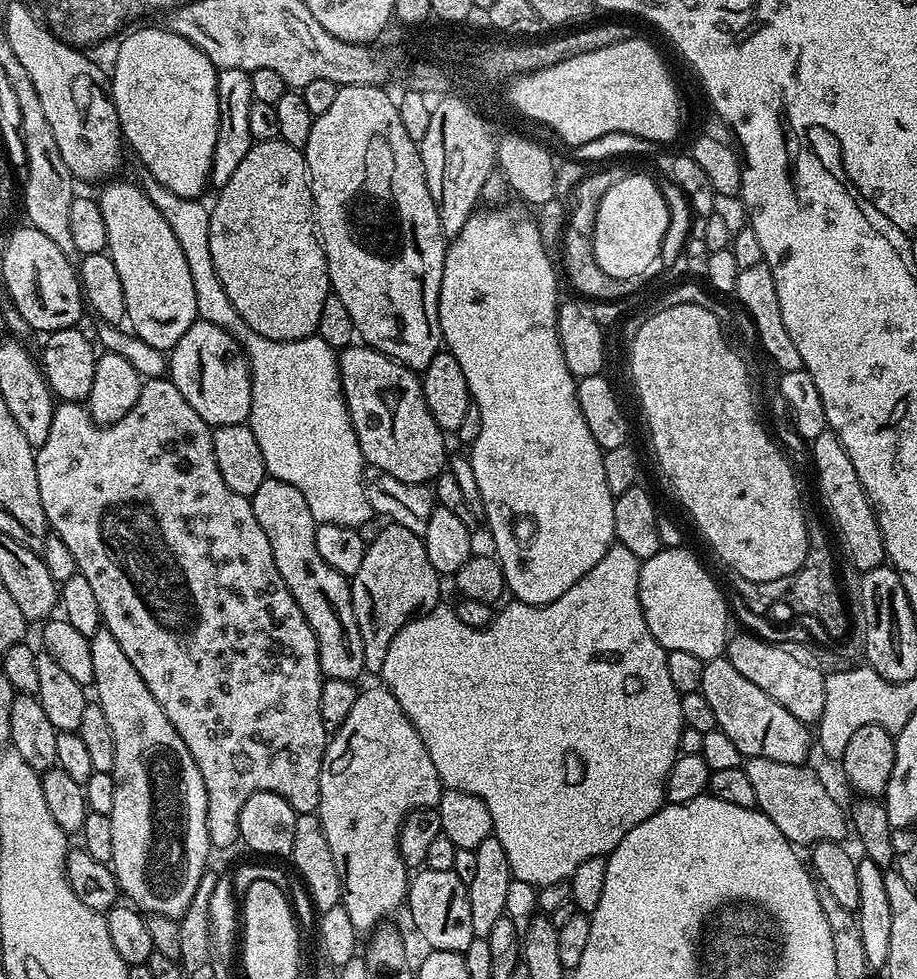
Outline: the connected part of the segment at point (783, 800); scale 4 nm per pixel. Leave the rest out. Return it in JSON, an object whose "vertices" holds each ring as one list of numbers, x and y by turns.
{"vertices":[[750,756,745,759,743,765,746,778,750,778,751,784,754,785,754,798,756,799,756,807,766,814,766,818,770,818,770,822,774,822,774,826,778,826,778,830,782,830,784,837,790,841,793,846,811,846,817,844,820,840,839,840,845,839,844,835,849,835,850,820,840,809,838,801,832,797,832,792,808,769,804,764,787,764,786,762,774,762,774,758,758,758]]}

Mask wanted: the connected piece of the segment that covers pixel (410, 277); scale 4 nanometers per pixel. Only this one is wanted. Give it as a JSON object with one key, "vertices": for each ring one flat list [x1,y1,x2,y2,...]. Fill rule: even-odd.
{"vertices":[[346,84,338,87,338,95,326,114,315,117,310,130,308,145,302,149,304,162,308,165,308,178,312,185,312,198,314,201,314,219,318,229,320,243,324,245,324,257,328,263,328,282,331,291,346,306,350,318,354,318,356,335,370,348,377,348,392,360,413,370,423,370,436,353,441,351,442,337,440,335,440,287,442,286,442,270,444,269,444,254,446,251,446,237,438,210,434,206,434,198,430,198,430,190,426,186,426,174,420,161,420,149,417,141,406,134,402,126,400,109,397,101,392,100,384,93,383,87,371,84,370,86,354,86]]}

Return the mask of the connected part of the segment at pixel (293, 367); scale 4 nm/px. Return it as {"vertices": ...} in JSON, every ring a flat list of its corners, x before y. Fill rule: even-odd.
{"vertices":[[141,167,138,174,140,187,148,193,150,202,158,206,158,214,162,214,166,222,170,222,170,230,174,230,174,238,178,238,182,254,186,254,186,266,190,266,190,278,194,282,197,317,214,326,222,326,222,330,232,333,248,356,252,375,252,397,246,423,254,438,258,438,258,447,262,449,262,462,266,462,268,476,274,480,290,482,294,490,302,490,302,498,306,498,306,506,310,506,310,514,317,524,337,524,359,530,362,522,373,519,374,513,370,506,370,498,366,498,364,489,366,465,362,450,358,446,358,434,354,434,354,426,350,422,340,381,340,357,337,349,331,348,318,334,301,340,275,340,246,327,238,310,234,310,230,298,226,298,222,282,218,282,218,274,214,270,214,258,210,258,209,205,200,204,204,202,199,199,182,198,166,190,166,186,162,186,162,182,158,182,158,178,150,174,150,170]]}

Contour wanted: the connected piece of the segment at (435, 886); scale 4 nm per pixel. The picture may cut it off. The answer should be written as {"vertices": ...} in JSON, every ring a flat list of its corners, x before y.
{"vertices":[[421,867,411,877,406,897,407,908,412,915,412,924,416,927,417,934,429,944,429,949,464,953,466,946,470,946,470,942,477,939,470,919,468,886,452,870]]}

